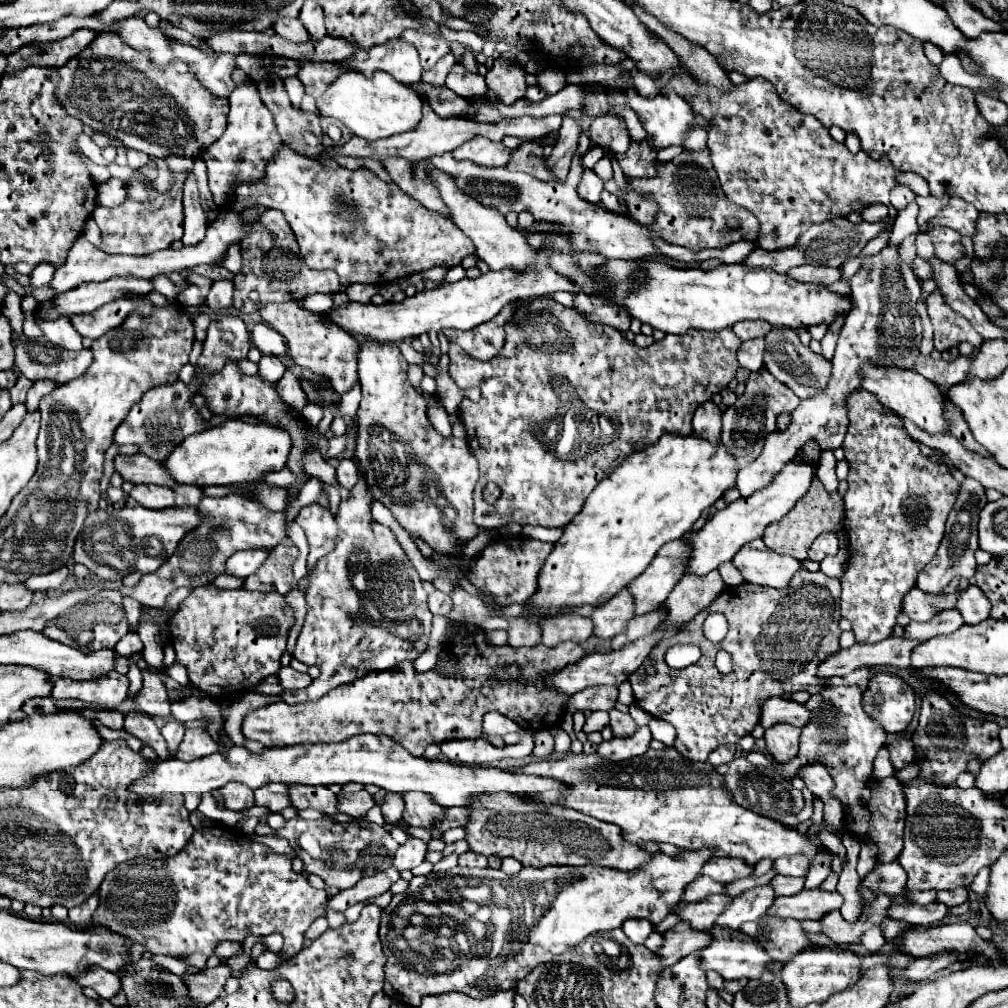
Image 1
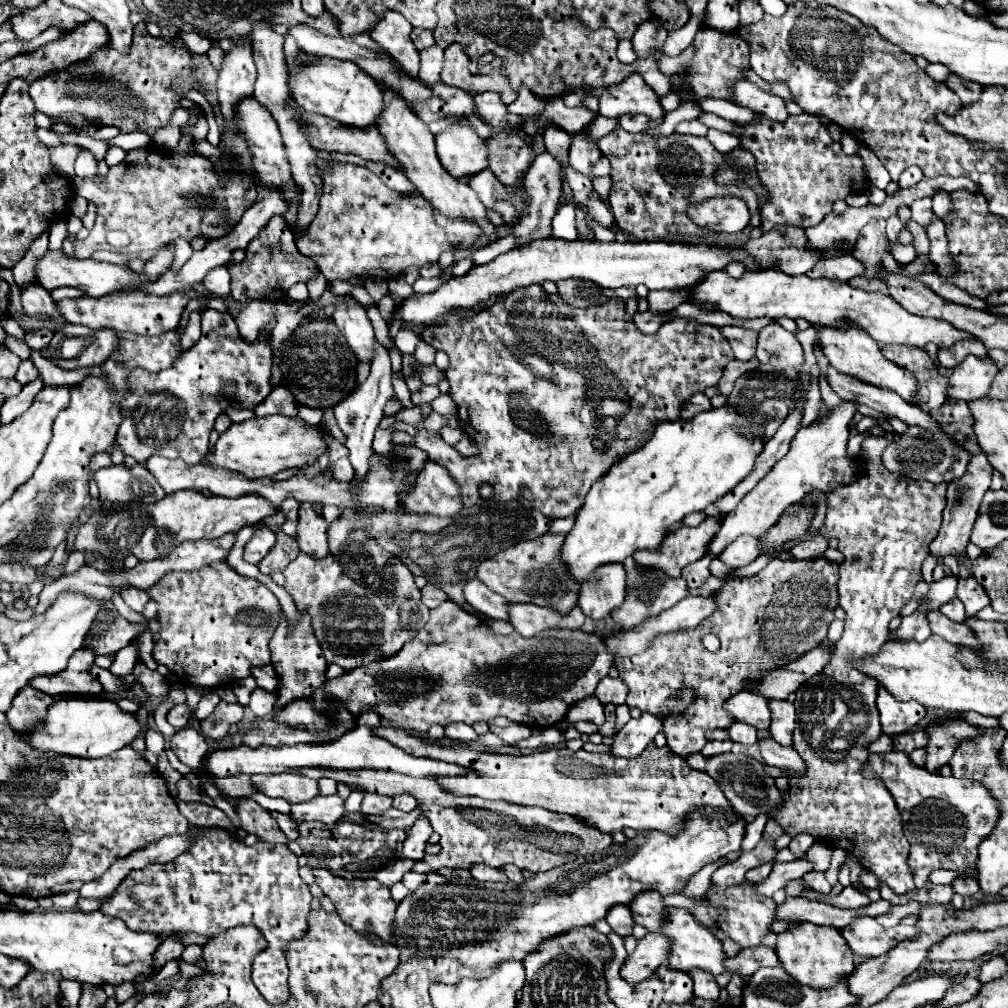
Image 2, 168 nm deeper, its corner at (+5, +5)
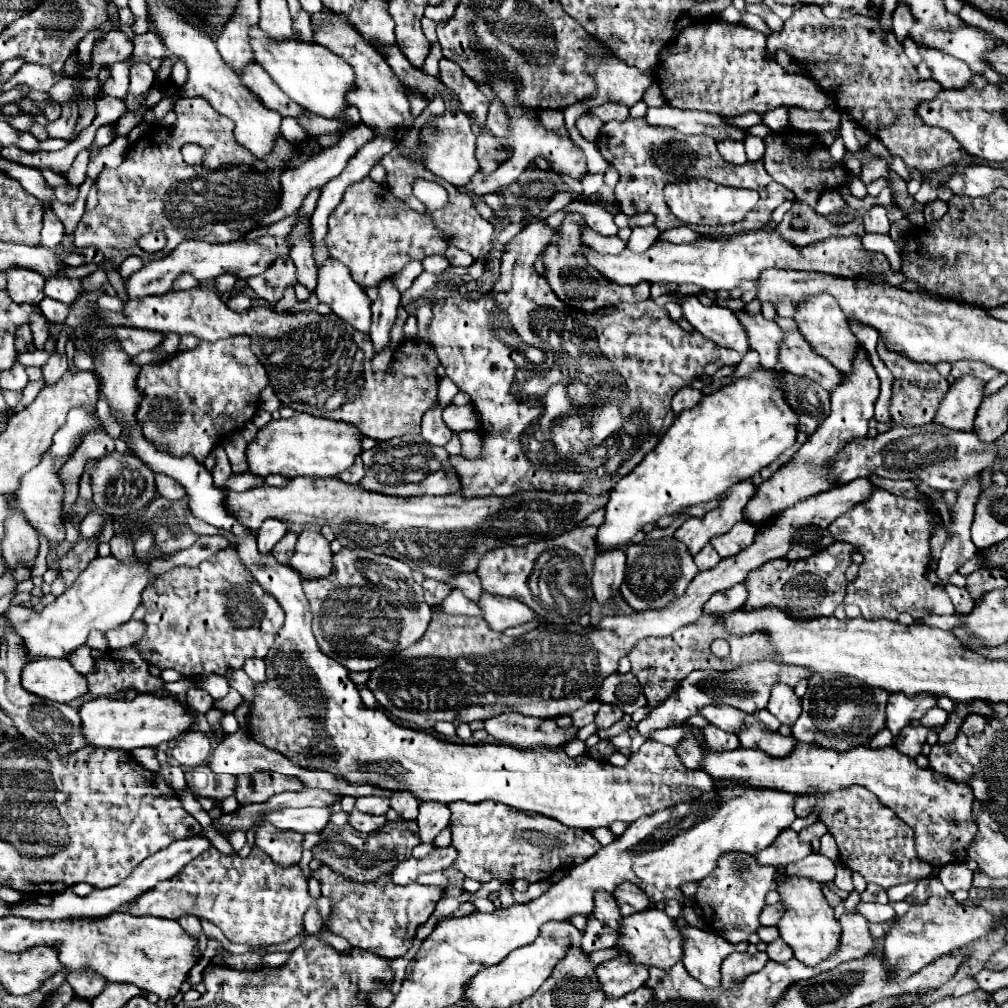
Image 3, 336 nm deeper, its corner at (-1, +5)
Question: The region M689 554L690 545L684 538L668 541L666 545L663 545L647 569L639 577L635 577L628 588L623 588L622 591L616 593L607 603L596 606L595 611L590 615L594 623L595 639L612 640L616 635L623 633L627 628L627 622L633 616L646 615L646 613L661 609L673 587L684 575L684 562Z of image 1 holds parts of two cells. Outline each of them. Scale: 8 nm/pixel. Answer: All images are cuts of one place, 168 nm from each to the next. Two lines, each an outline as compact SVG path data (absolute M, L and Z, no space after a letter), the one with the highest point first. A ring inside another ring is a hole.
M684 538L668 541L659 549L651 564L628 585L634 599L634 616L662 608L673 587L684 575L684 562L690 545Z
M623 588L622 591L616 593L607 603L598 605L595 611L590 615L594 623L594 637L595 639L614 639L616 635L623 633L627 628L627 622L634 616L634 599L628 588Z

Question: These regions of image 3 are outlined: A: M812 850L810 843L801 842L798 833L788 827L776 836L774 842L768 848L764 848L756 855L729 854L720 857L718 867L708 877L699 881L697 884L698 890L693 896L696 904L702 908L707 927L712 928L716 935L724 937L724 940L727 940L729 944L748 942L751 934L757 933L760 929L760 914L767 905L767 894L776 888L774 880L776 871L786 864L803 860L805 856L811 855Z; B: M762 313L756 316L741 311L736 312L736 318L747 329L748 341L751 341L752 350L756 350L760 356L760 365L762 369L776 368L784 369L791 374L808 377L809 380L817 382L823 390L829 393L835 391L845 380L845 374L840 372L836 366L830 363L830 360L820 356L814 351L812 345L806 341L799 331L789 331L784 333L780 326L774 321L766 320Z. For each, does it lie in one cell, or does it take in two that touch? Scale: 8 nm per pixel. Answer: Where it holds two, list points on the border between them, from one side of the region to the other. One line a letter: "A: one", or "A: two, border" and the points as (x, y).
A: two, border (754, 855), (753, 857), (757, 863), (773, 866), (777, 869)
B: two, border (784, 333), (782, 343), (779, 346), (777, 367)

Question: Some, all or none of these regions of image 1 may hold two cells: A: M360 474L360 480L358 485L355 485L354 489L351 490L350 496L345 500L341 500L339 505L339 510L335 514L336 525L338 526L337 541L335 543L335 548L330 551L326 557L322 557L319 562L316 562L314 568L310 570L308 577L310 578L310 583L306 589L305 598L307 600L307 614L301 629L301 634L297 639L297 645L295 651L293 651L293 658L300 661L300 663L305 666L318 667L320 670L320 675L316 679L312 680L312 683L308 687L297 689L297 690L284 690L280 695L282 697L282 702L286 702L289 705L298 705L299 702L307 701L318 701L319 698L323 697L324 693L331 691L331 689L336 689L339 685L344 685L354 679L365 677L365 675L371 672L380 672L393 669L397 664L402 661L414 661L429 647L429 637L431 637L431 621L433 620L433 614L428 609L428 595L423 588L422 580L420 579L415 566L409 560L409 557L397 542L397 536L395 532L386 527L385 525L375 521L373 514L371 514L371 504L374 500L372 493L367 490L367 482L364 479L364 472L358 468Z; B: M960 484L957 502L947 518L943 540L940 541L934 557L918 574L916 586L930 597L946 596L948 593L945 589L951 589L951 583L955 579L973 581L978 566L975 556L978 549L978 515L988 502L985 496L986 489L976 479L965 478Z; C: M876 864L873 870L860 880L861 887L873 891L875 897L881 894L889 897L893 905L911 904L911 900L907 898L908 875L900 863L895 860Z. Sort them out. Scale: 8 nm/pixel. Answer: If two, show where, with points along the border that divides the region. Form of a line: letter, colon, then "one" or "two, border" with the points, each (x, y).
A: one
B: one
C: one

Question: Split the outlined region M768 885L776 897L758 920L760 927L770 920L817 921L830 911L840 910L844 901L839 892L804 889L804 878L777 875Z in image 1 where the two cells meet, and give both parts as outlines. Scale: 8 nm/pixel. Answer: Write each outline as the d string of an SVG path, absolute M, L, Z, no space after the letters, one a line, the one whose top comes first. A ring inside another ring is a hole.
M777 875L769 881L776 896L790 896L799 893L804 888L804 878Z
M803 888L795 895L776 896L758 923L765 927L770 920L817 921L830 911L840 910L843 901L839 892Z

